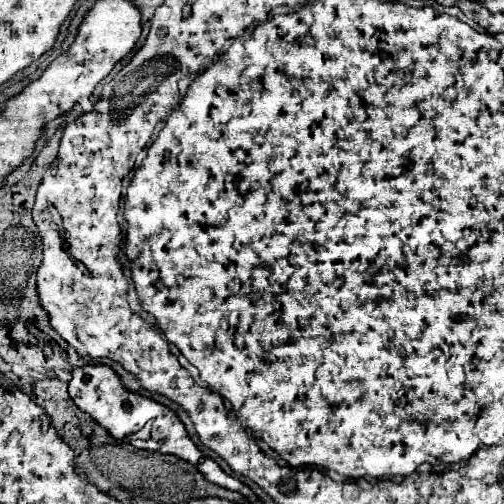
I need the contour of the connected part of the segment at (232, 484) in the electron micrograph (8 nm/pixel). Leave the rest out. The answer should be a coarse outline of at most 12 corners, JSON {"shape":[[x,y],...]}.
{"shape":[[207,458],[201,474],[221,488],[237,488],[237,478],[225,474]]}

